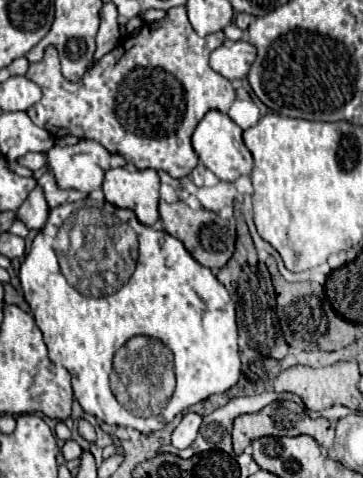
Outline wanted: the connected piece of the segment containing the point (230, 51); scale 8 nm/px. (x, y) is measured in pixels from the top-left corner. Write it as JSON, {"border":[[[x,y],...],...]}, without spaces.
{"border":[[[225,41],[211,53],[211,67],[227,79],[243,79],[255,61],[257,49],[247,41]]]}

